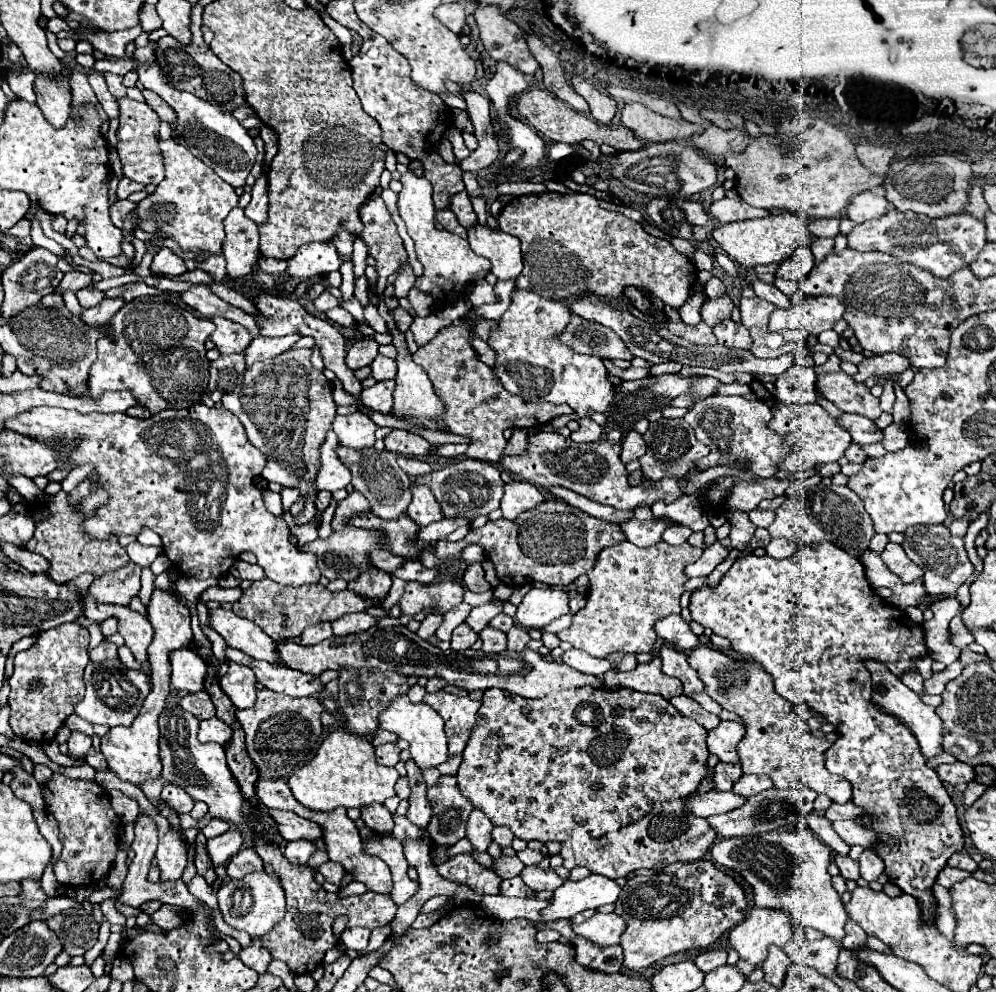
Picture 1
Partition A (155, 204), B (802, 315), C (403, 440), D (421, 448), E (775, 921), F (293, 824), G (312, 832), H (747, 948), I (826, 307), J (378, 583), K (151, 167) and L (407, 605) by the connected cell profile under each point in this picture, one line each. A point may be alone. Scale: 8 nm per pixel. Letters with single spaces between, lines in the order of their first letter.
A
B I
C D
E H
F G
J
K
L

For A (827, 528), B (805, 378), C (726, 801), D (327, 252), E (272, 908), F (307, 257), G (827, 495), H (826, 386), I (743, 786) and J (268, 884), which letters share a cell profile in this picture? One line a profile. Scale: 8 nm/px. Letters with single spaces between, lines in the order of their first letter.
A G
B
C
D F
E J
H
I

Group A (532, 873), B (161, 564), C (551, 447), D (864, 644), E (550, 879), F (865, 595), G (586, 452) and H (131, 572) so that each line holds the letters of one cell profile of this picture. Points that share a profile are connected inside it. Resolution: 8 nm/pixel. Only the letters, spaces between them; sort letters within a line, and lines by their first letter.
A E
B
C G
D F
H

